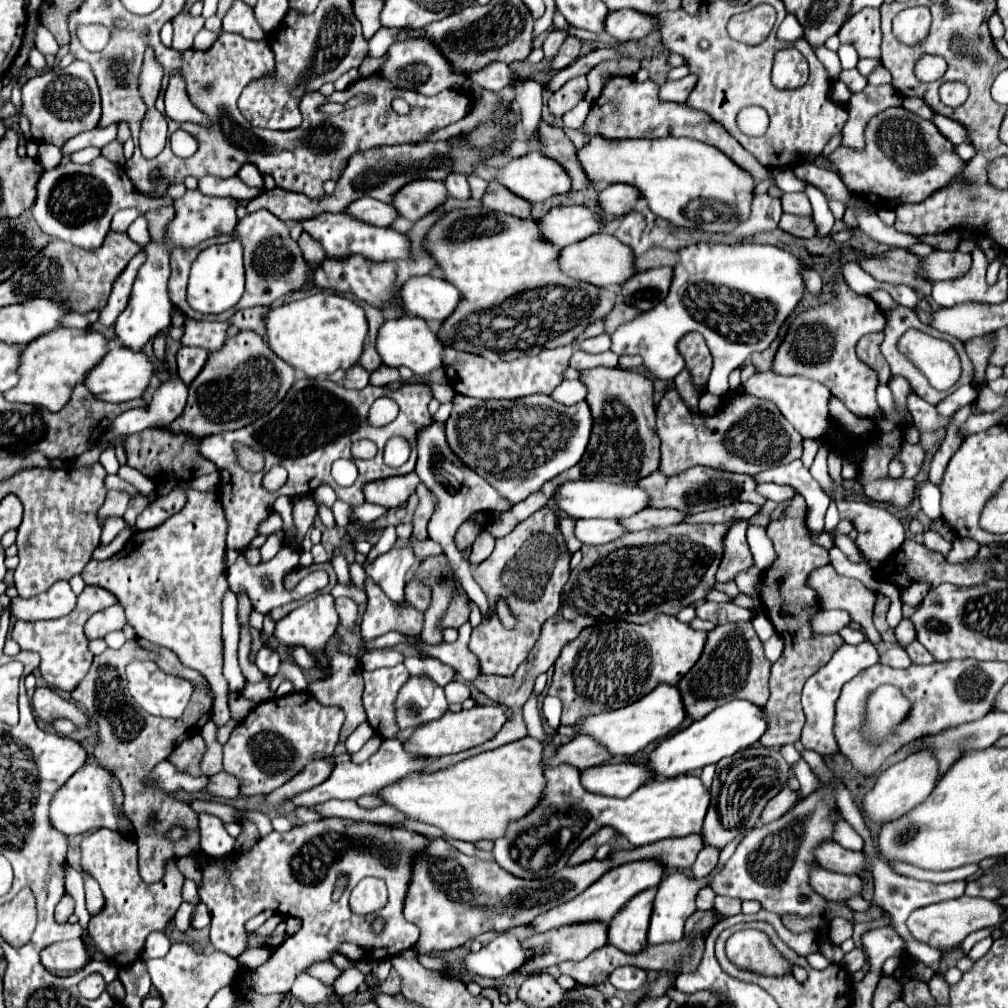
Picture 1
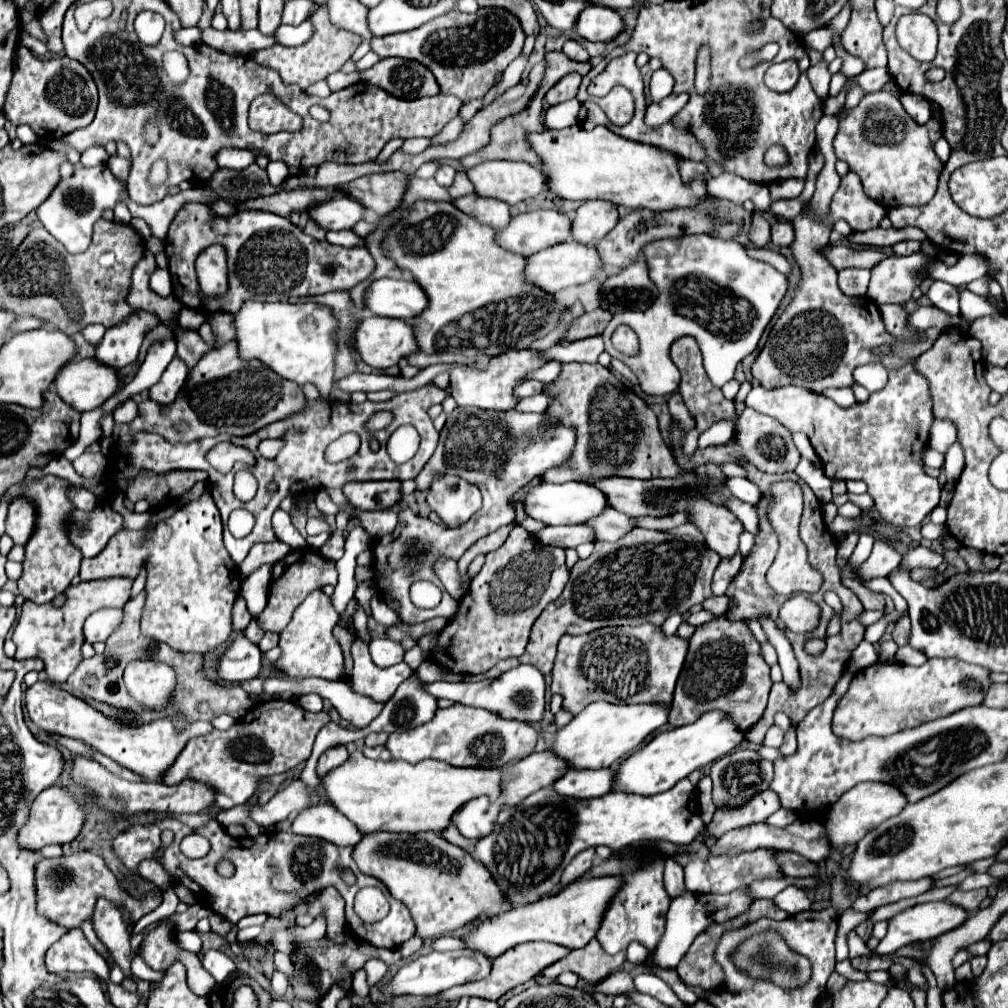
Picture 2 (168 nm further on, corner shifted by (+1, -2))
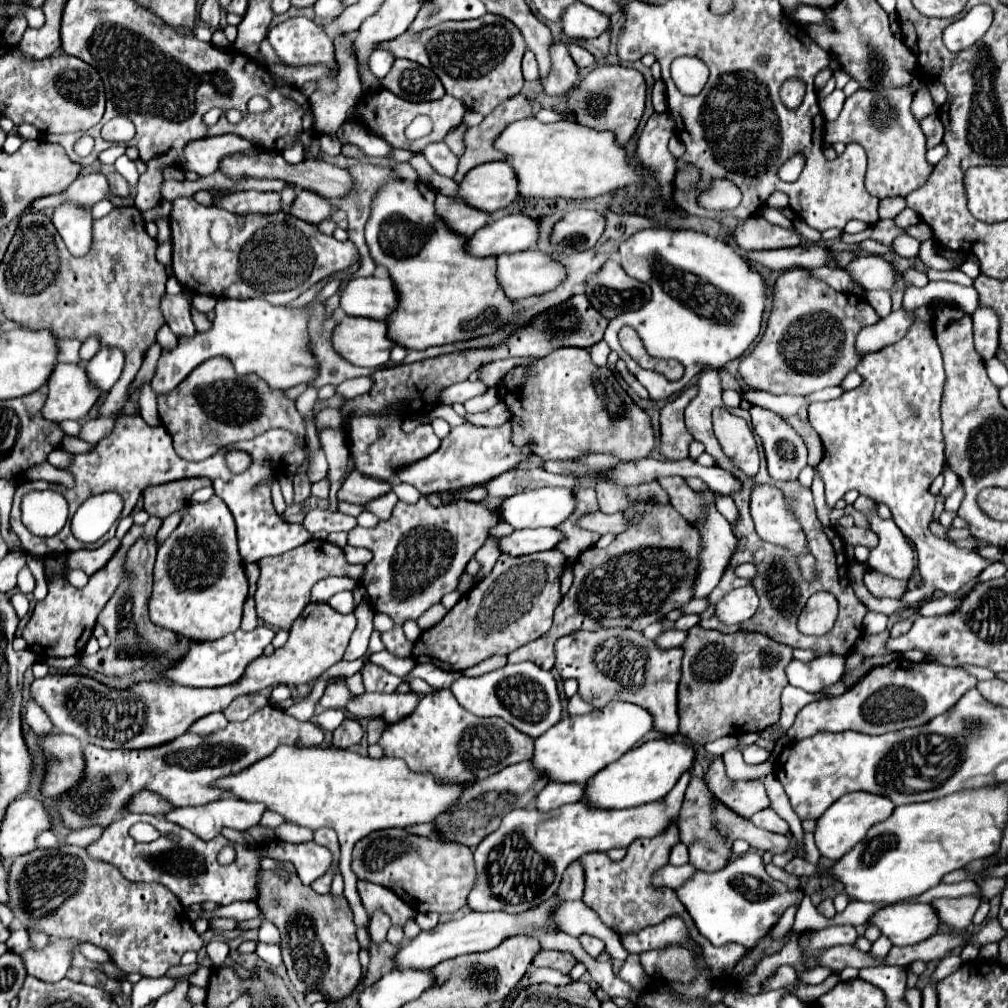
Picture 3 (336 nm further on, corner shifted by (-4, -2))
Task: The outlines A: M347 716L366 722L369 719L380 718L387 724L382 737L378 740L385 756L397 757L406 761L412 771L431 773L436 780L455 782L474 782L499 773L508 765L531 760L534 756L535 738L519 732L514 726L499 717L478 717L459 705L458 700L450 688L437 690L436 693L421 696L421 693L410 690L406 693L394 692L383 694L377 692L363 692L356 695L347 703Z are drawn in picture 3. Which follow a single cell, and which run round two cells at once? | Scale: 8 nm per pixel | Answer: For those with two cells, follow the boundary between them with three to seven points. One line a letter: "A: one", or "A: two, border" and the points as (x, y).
A: two, border (421, 696), (410, 714), (397, 722), (387, 724)

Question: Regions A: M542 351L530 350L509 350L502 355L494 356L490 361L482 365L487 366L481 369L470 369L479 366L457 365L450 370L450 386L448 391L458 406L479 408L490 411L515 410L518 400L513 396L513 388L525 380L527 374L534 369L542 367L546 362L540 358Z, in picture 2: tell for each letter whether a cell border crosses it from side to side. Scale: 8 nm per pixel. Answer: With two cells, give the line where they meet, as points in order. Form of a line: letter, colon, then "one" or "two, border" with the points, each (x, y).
A: one

